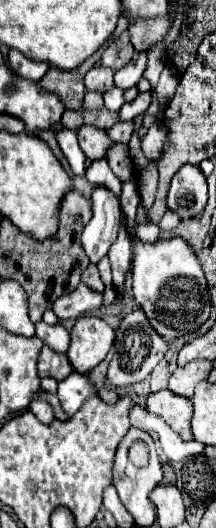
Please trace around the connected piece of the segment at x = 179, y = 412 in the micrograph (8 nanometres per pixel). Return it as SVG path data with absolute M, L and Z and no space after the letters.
M162 390L146 398L146 410L164 420L176 434L180 434L182 440L192 440L192 404L188 398L176 396L170 390Z

